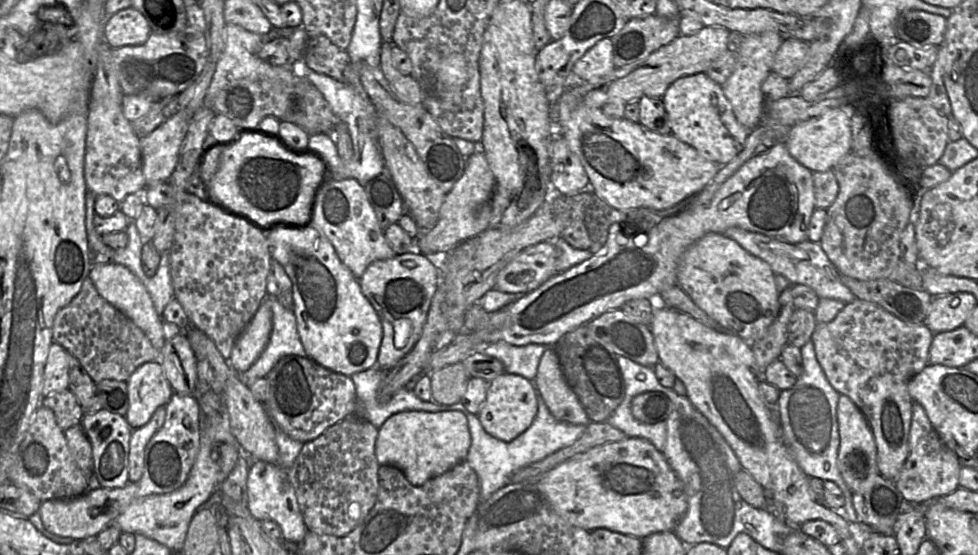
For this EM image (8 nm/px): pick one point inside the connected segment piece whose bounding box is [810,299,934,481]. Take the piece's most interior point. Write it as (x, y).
(866, 353)

